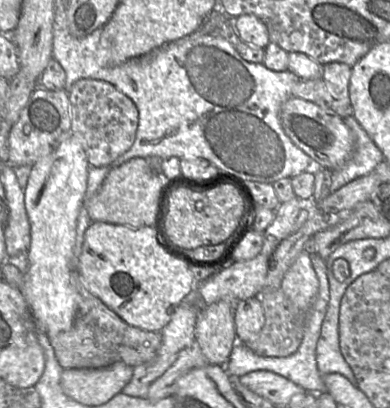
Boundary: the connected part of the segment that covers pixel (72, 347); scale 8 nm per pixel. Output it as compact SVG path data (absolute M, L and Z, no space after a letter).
M78 270L71 271L70 280L79 294L77 316L69 330L48 334L55 357L63 369L103 368L116 362L136 367L156 356L162 343L160 332L146 331L125 322L91 293Z

